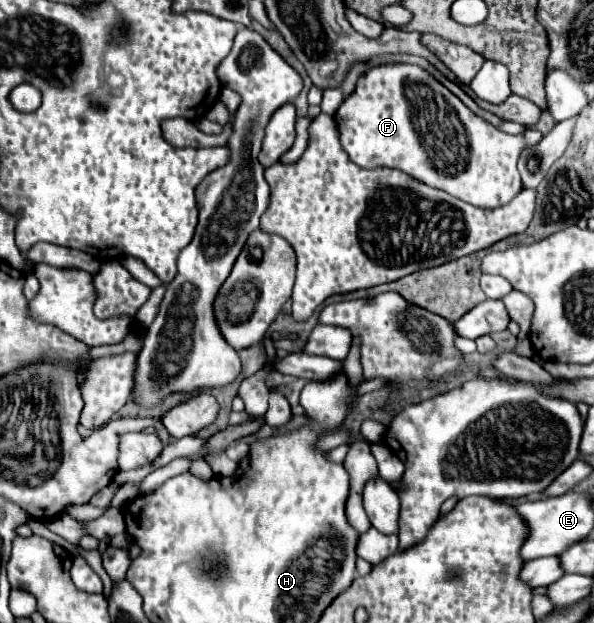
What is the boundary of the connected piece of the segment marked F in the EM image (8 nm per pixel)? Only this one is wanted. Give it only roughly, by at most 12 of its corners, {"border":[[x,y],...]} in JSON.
{"border":[[367,71],[335,121],[359,167],[483,209],[519,153],[427,71]]}

